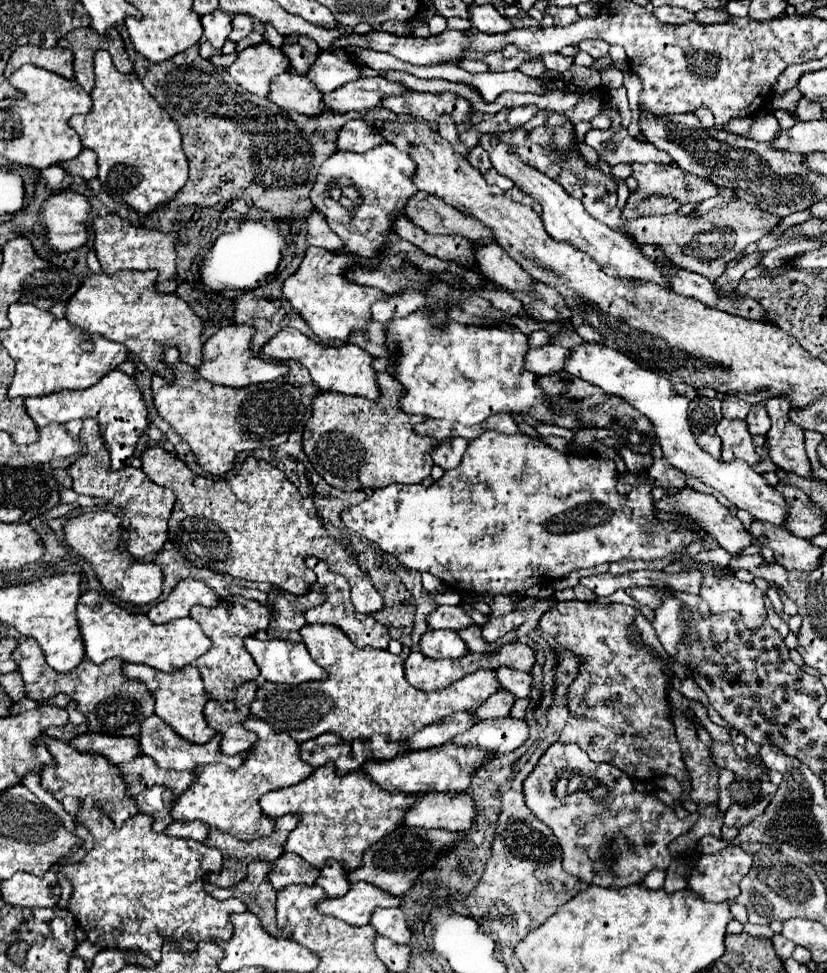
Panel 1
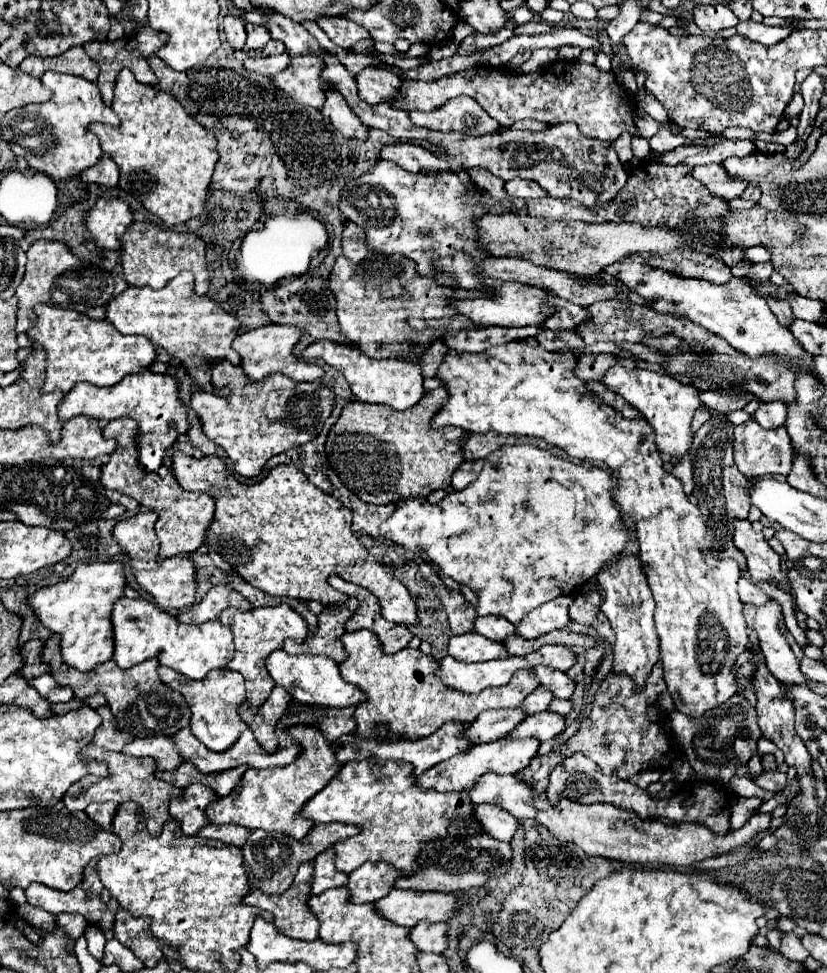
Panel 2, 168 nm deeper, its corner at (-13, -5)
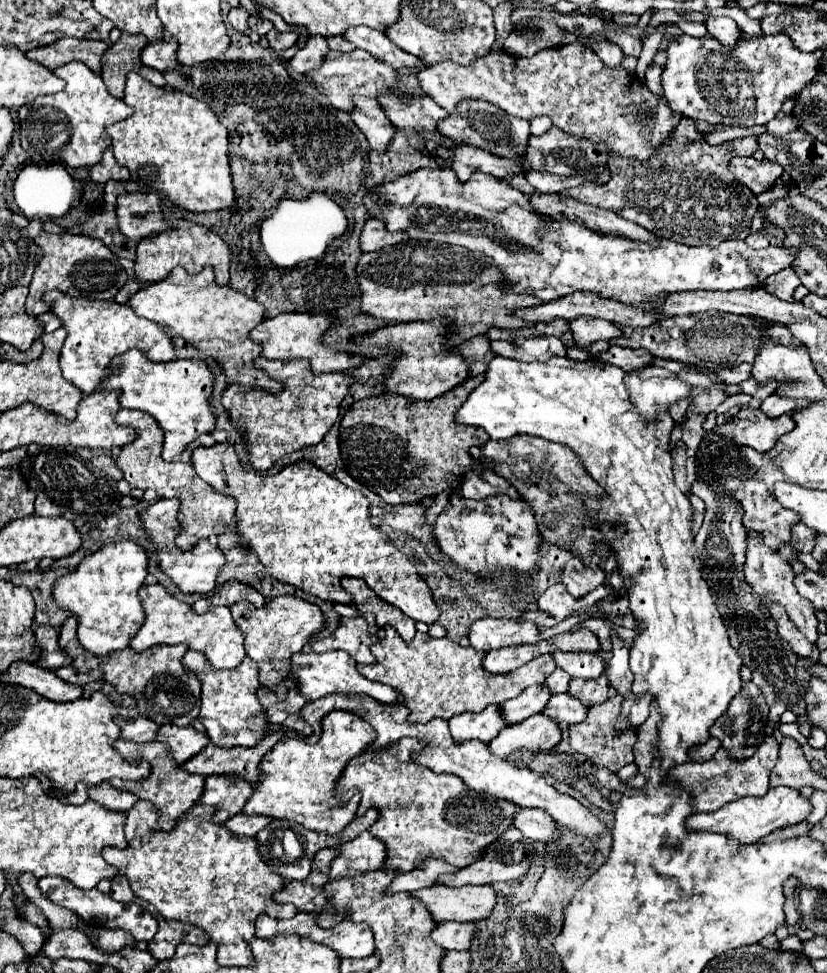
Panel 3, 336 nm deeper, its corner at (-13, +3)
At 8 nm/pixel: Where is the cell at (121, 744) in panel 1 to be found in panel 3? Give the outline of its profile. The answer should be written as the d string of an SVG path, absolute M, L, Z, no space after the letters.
M170 723L160 727L158 741L164 741L170 745L178 765L192 759L196 753L200 753L210 743L208 735L196 731L194 727L174 727Z

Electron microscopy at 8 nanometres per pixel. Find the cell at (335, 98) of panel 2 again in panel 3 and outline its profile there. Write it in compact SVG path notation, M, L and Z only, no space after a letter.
M358 97L358 109L350 111L350 117L358 125L358 129L366 135L366 139L374 151L384 153L388 149L388 143L396 129L376 99Z

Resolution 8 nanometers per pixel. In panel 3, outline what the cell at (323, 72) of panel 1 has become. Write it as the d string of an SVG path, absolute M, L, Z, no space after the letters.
M378 97L380 105L384 105L384 111L388 113L388 117L392 119L392 125L396 129L402 129L410 141L410 145L428 155L430 159L436 159L436 147L432 143L424 143L422 131L430 131L430 133L438 133L436 125L438 121L446 119L446 111L442 107L438 107L430 97L414 97L414 101L410 101L410 105L398 105L398 97Z

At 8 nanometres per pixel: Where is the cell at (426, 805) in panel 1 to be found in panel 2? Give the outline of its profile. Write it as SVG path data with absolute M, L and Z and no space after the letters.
M474 805L474 817L480 823L482 833L496 837L498 841L510 841L518 829L518 819L496 805Z

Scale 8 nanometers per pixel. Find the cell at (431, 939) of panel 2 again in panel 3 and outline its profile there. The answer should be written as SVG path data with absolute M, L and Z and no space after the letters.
M438 923L438 927L432 933L432 939L442 945L444 949L456 949L456 951L468 951L472 947L472 939L476 937L478 929L474 923Z

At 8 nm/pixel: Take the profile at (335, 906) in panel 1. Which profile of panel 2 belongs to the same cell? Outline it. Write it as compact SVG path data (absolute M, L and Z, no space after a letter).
M392 889L386 897L374 901L374 909L380 917L410 927L418 921L446 921L454 913L452 893L422 893L408 889Z

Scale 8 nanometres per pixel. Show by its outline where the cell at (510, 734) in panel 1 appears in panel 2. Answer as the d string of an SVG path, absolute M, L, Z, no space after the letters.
M542 711L538 715L528 715L526 719L522 719L516 729L512 729L506 739L526 739L526 737L534 737L540 743L556 737L560 731L564 729L564 717L556 715L556 713L548 713Z

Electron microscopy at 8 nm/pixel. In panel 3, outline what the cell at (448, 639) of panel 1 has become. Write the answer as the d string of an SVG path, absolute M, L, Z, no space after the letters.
M484 617L470 627L470 645L478 651L502 649L506 645L540 641L540 627L532 621Z

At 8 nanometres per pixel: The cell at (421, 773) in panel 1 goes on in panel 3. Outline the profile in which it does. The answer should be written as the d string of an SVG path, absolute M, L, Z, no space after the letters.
M538 713L538 715L532 715L532 717L516 723L516 725L510 725L502 733L498 733L498 737L488 743L488 747L490 747L492 755L508 757L510 751L520 749L520 747L526 747L526 749L554 749L560 743L560 739L562 739L562 731L558 727L558 721L548 717L548 715Z

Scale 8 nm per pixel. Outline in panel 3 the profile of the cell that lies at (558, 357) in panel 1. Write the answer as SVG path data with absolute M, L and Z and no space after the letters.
M612 345L606 353L600 355L600 359L604 363L612 363L624 371L636 371L636 369L642 369L646 365L652 365L654 355L648 353L646 349L630 349L630 347Z

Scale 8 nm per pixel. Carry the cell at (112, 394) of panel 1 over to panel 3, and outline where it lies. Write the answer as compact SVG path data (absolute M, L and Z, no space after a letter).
M130 349L114 359L110 379L100 389L122 389L120 407L138 409L156 417L164 429L162 457L174 461L192 441L202 433L212 433L216 427L216 413L210 405L214 375L202 359L174 359L170 363L150 361L142 351Z

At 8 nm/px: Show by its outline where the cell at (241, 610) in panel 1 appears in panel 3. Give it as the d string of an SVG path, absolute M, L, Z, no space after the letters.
M282 595L276 599L270 599L266 607L258 609L248 601L240 601L236 605L232 605L232 615L234 621L238 625L238 629L244 633L244 647L246 647L246 655L252 657L254 661L258 661L260 667L260 685L268 687L280 701L286 699L286 689L284 689L284 679L290 675L292 663L290 657L294 653L300 653L302 647L314 637L318 635L324 625L326 619L320 611L318 605L308 603L300 597L292 597L292 595Z

